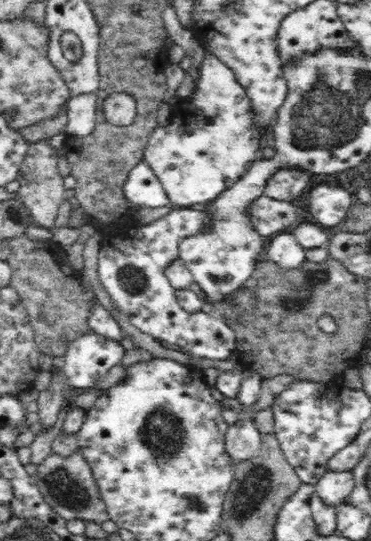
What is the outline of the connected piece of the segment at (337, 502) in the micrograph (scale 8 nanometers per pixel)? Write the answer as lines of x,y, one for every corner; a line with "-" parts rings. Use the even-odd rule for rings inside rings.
325,473
325,476
314,485
316,488
316,497
325,506
337,509
346,503
346,499
353,492
354,478
352,477
352,473

